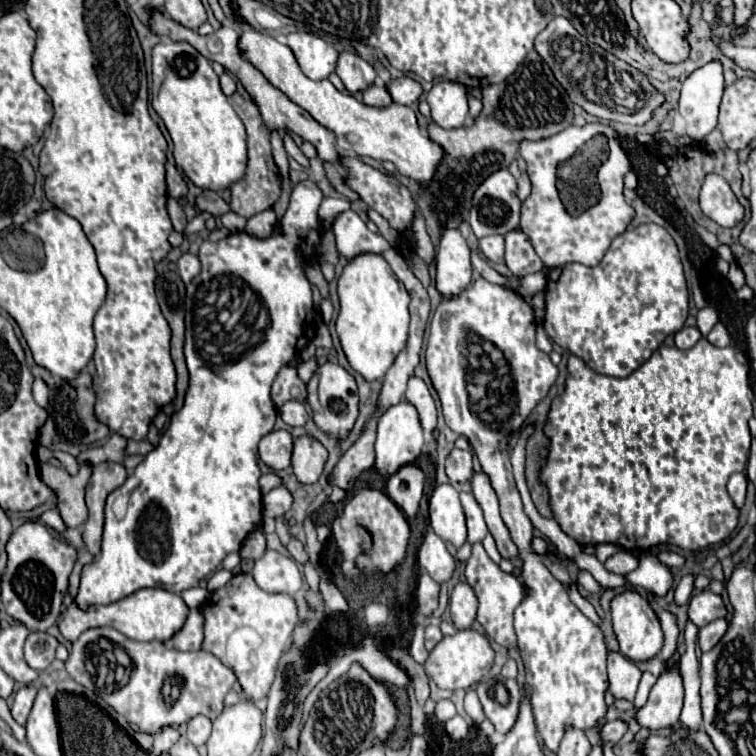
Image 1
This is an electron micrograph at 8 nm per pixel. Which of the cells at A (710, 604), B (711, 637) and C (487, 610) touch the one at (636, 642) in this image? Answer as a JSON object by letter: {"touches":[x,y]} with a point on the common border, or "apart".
{"A":"apart","B":"apart","C":"apart"}

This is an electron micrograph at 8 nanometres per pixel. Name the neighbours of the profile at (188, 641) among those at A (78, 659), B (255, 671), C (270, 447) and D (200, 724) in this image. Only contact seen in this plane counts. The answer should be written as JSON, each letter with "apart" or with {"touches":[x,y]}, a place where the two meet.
{"A":{"touches":[178,649]},"B":{"touches":[202,627]},"C":"apart","D":"apart"}

